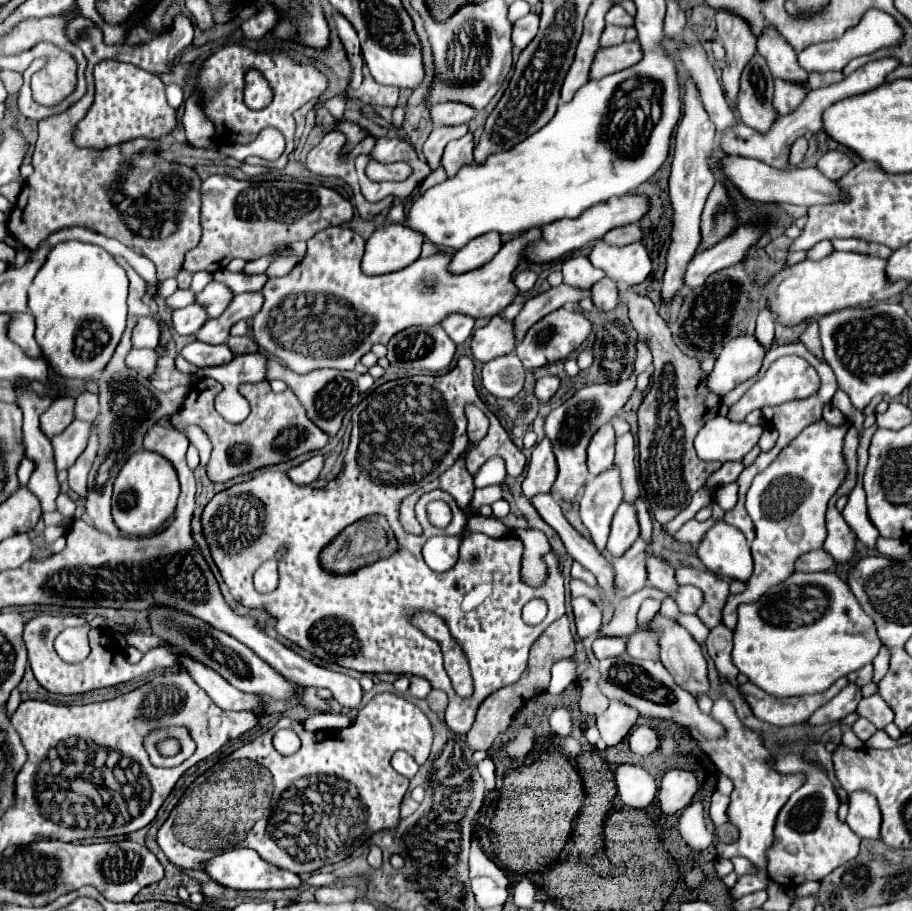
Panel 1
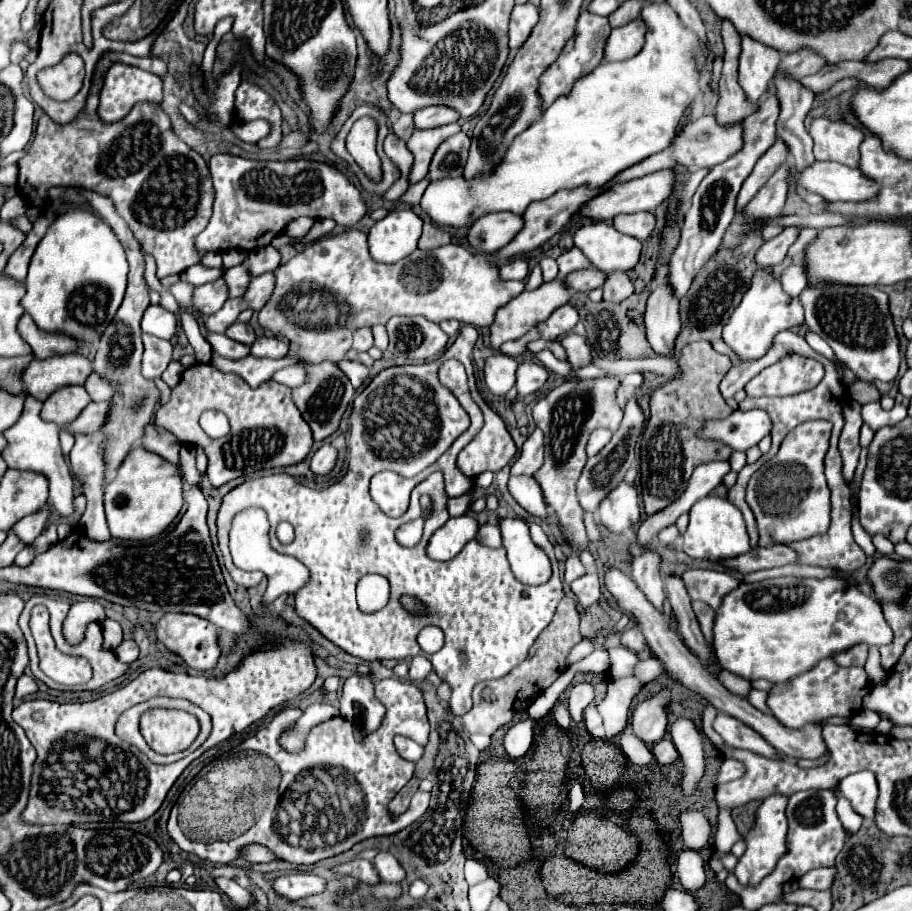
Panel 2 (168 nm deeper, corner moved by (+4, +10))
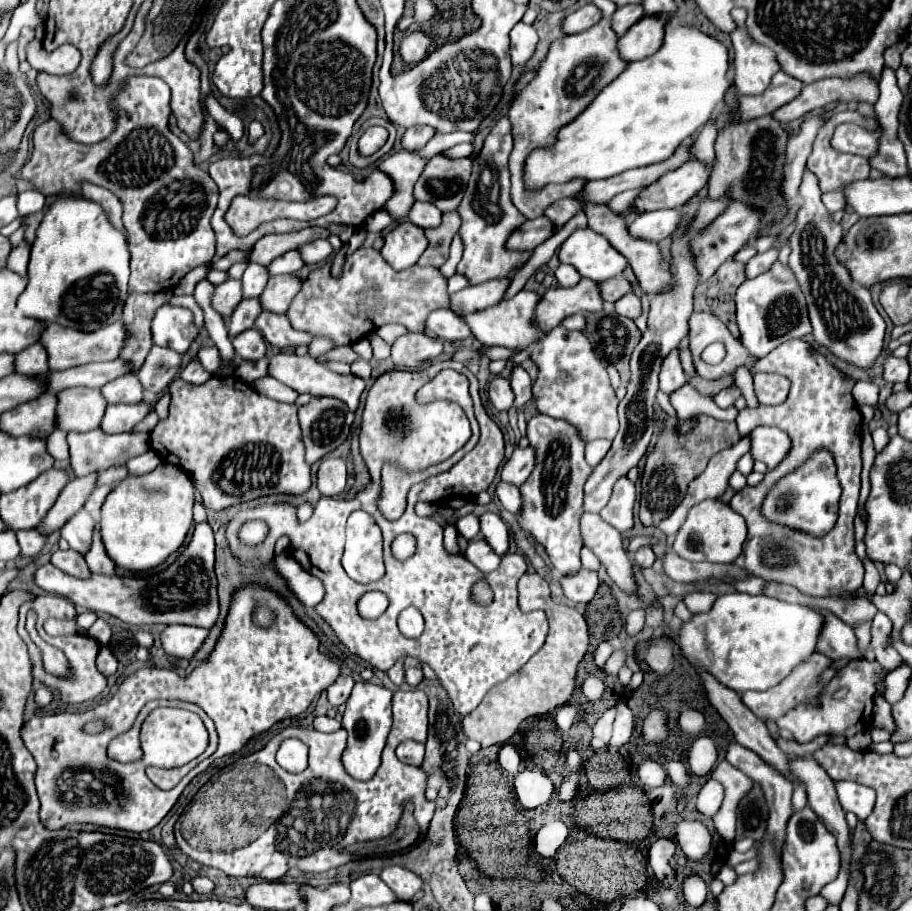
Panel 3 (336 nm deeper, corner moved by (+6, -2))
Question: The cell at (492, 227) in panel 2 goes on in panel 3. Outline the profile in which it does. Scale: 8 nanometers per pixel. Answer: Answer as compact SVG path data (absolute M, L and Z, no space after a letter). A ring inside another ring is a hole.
M537 217L537 219L525 221L521 227L517 227L511 233L511 237L507 239L507 249L533 251L539 243L543 243L551 235L553 235L553 227L547 221L547 217Z

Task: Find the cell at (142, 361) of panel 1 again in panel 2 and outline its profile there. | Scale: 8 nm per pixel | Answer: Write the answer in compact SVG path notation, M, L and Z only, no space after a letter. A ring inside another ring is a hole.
M143 335L143 343L145 343L143 375L147 379L157 379L173 359L173 345L155 335Z

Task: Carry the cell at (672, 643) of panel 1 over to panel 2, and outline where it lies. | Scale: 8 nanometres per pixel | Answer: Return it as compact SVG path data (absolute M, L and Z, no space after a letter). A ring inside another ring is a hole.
M645 549L633 561L633 581L647 595L647 599L661 609L665 601L665 581L661 579L661 555L657 551Z

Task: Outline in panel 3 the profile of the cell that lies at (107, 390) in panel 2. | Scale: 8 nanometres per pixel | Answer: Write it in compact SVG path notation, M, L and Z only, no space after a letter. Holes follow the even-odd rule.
M123 375L117 377L115 381L109 381L107 385L101 387L101 393L107 401L107 405L115 405L115 403L139 403L143 399L143 387L139 383L139 379L133 375Z

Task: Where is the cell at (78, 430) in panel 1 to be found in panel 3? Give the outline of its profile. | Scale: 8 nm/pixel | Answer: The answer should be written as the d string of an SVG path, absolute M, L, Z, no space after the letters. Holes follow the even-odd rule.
M135 403L135 405L109 405L107 413L99 425L103 433L125 433L131 431L147 413L149 405Z

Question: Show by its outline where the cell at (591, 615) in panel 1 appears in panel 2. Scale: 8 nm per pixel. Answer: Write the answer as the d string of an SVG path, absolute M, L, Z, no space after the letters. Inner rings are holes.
M587 573L587 575L579 577L579 579L575 579L575 581L571 583L571 589L573 589L573 593L577 595L577 599L579 599L579 603L581 603L583 607L593 605L593 603L601 597L599 575L597 575L597 573Z

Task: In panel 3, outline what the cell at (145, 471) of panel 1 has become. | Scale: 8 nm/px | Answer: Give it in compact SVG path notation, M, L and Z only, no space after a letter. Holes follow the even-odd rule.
M159 465L157 469L153 469L147 475L127 475L123 481L119 481L115 485L115 489L107 495L103 507L101 507L101 537L107 549L107 555L115 561L115 565L129 569L129 571L145 571L145 569L153 569L159 563L163 563L167 559L169 553L177 551L191 527L193 521L193 485L187 477L185 471L181 471L179 467L173 465Z

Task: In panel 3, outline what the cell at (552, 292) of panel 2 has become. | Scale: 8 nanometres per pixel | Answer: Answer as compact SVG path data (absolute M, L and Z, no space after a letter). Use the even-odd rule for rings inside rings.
M581 279L575 287L551 287L547 289L533 313L533 325L541 333L549 333L565 317L583 313L583 311L601 311L599 287L591 279Z

